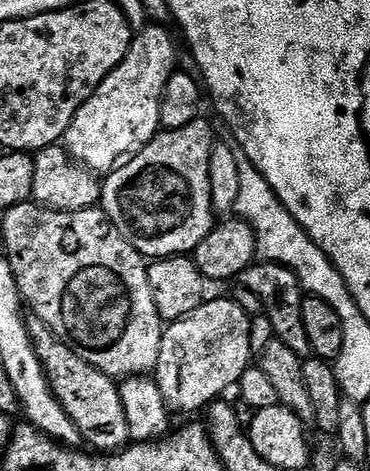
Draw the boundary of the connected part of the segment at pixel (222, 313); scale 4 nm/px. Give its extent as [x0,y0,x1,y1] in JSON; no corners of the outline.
[155,300,254,413]

